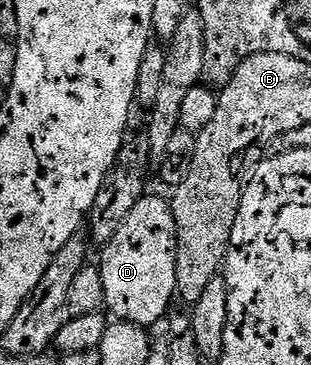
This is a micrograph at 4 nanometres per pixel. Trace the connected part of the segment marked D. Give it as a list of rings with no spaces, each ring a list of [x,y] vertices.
[[[146,194],[127,214],[127,222],[119,226],[115,238],[104,245],[99,261],[103,274],[103,294],[105,295],[105,308],[113,311],[118,321],[138,326],[157,324],[165,316],[169,303],[177,296],[177,283],[175,282],[175,262],[177,261],[177,227],[173,217],[173,206],[168,199],[161,196]]]

